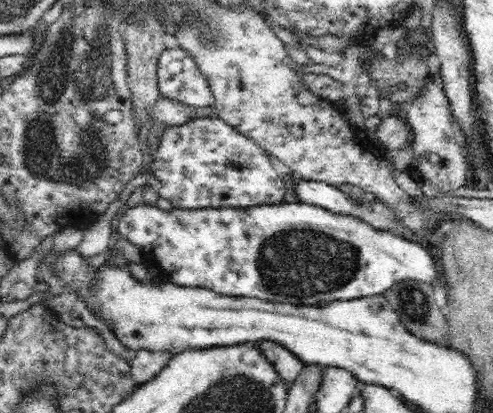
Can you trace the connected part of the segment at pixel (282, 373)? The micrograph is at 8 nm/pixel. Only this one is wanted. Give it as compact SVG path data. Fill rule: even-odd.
M261 341L256 348L263 353L267 360L273 365L277 378L281 383L285 383L288 388L299 378L305 363L290 350L283 348L277 343Z

